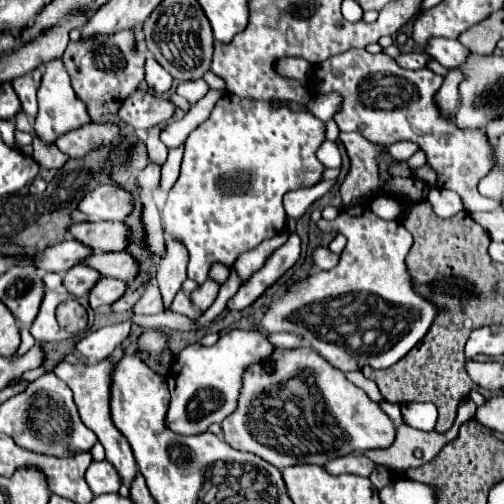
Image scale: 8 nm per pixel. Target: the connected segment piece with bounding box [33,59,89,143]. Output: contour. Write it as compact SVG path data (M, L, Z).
M51 59L47 63L45 75L43 75L39 91L37 91L37 101L39 101L39 113L37 113L33 129L43 141L51 141L53 143L59 135L89 123L89 115L87 115L87 111L83 107L83 101L79 101L75 97L75 93L71 89L71 83L69 83L69 73L67 73L67 69L65 69L61 59Z

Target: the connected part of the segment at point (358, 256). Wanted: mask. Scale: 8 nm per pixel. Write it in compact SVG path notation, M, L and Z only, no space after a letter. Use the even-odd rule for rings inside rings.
M367 203L345 207L339 217L329 223L335 231L347 237L347 247L341 253L339 265L331 271L317 271L305 279L297 279L289 289L285 289L279 297L273 297L263 317L257 323L257 329L263 333L295 333L303 339L305 345L321 353L333 367L343 373L363 369L371 365L373 369L385 369L397 363L403 355L407 355L427 333L435 319L435 307L413 293L411 281L405 267L405 257L413 244L413 237L401 223L387 221L377 217Z

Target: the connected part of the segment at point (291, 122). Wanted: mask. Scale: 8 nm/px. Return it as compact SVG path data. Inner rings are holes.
M225 93L209 119L203 121L185 141L185 155L181 163L181 175L171 187L165 207L161 211L165 231L175 241L183 243L189 253L187 277L199 285L209 277L215 263L233 267L235 259L255 249L265 239L275 237L285 229L287 215L281 199L287 191L313 187L321 181L323 165L317 161L315 151L325 141L325 125L309 111L291 111L287 107L271 107L269 101L239 99Z

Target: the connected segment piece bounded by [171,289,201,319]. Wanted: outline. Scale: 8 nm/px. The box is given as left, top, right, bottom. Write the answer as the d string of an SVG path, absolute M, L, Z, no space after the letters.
M183 289L175 295L175 299L173 299L173 303L171 303L171 309L173 309L175 313L181 313L181 315L189 317L189 319L197 319L197 317L201 315L201 309L197 309L197 307L191 303L189 295L187 295Z

